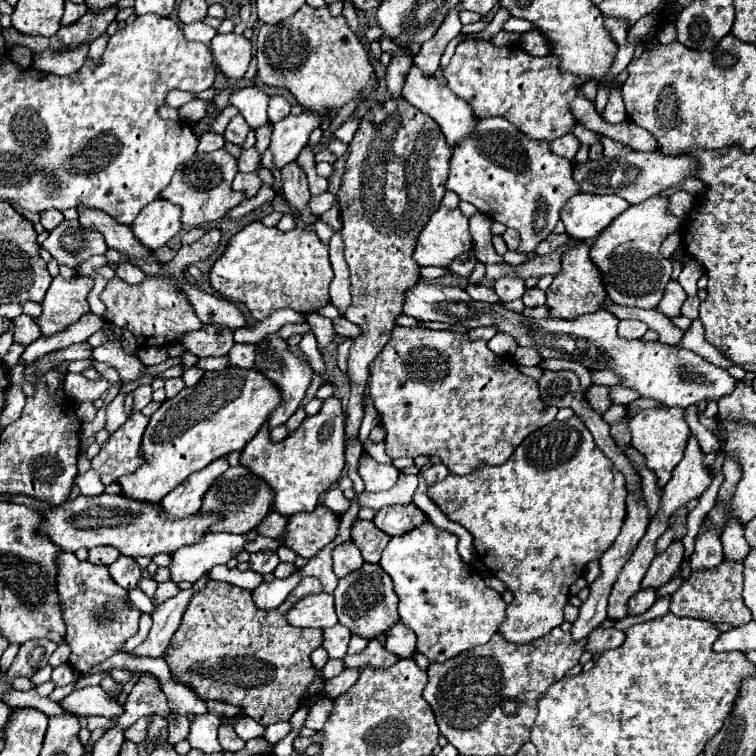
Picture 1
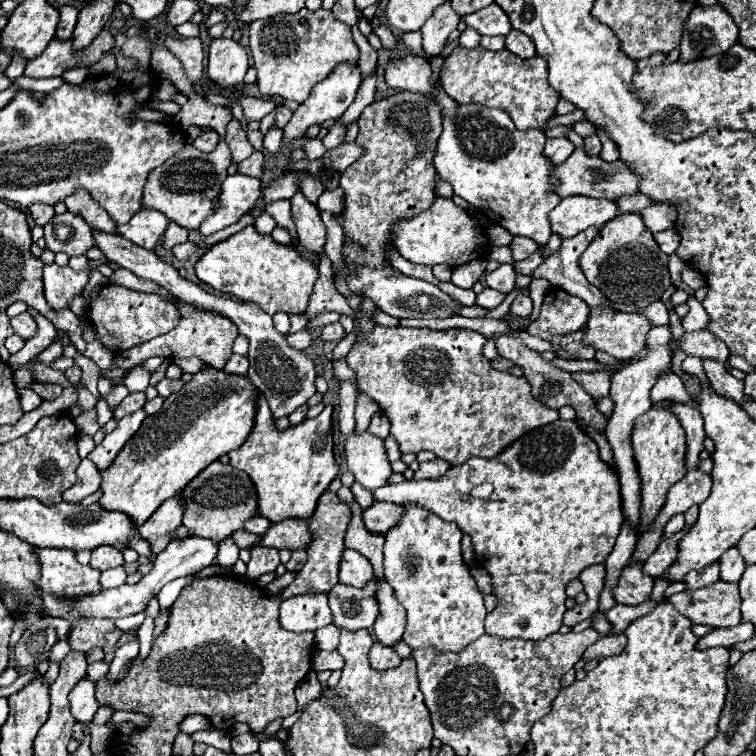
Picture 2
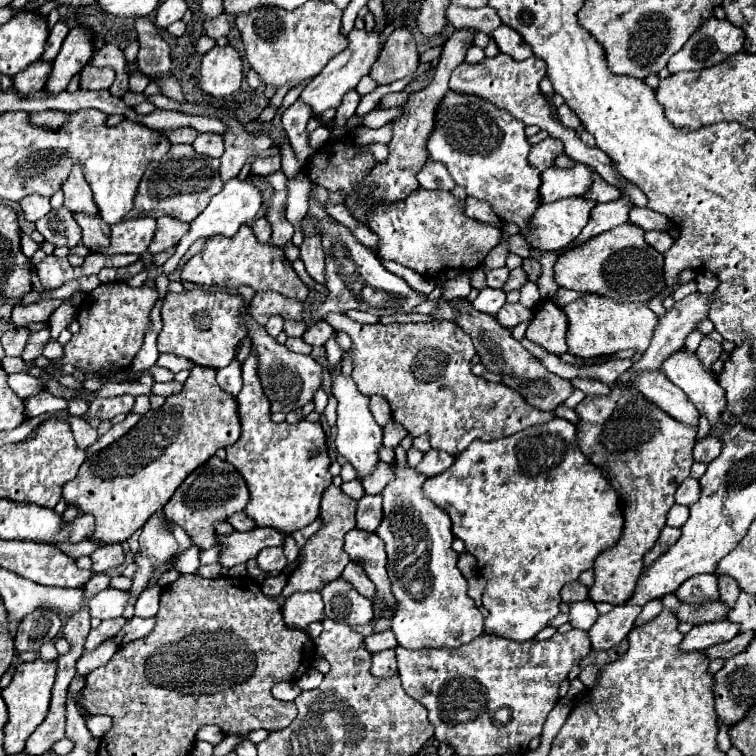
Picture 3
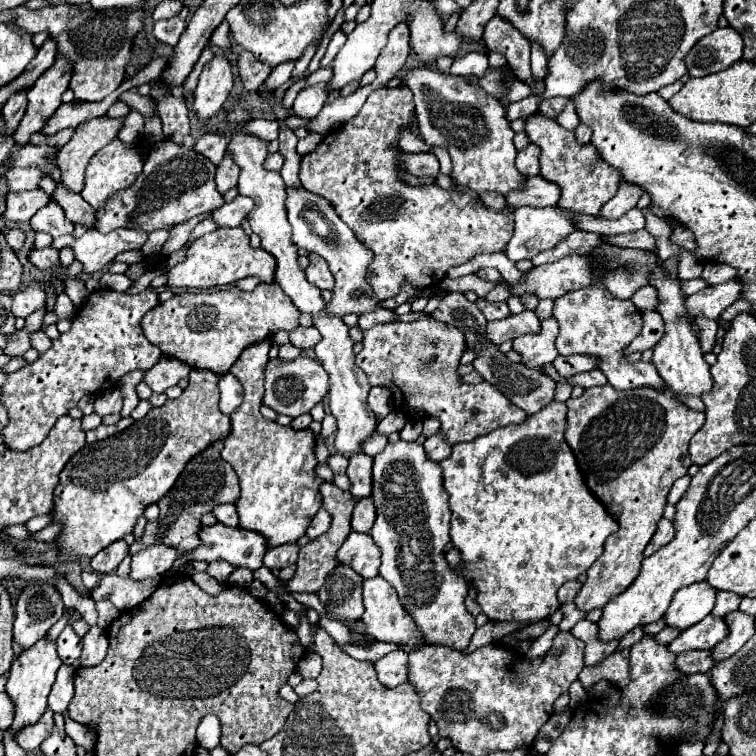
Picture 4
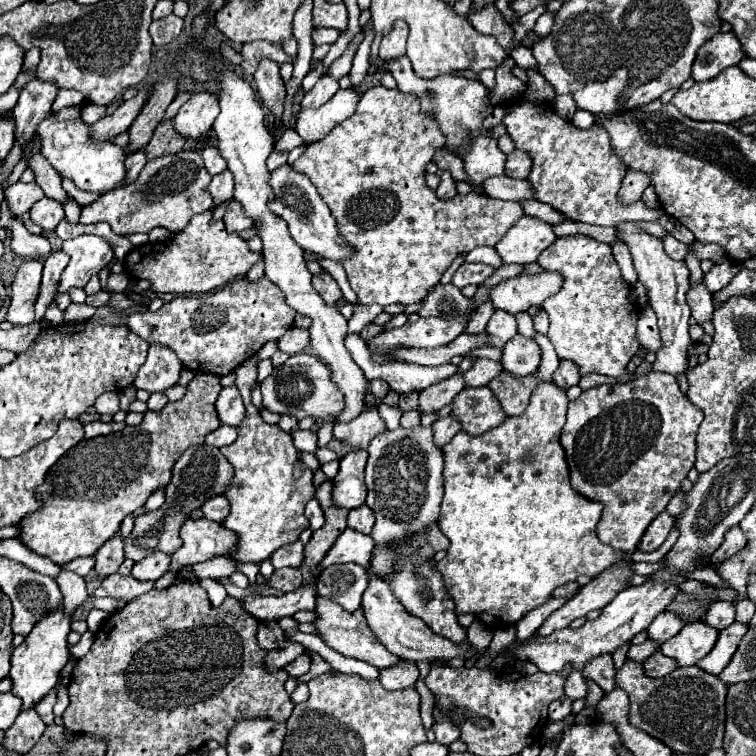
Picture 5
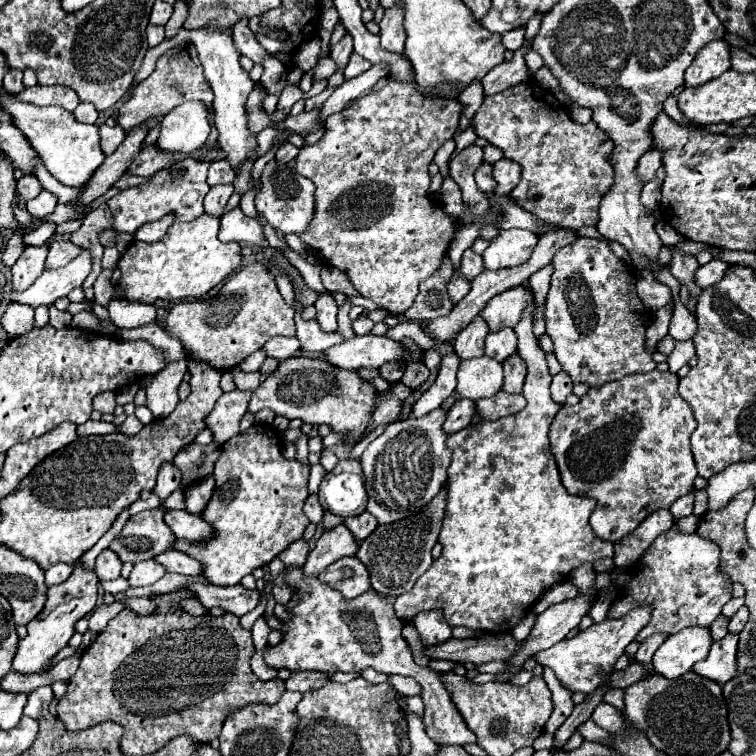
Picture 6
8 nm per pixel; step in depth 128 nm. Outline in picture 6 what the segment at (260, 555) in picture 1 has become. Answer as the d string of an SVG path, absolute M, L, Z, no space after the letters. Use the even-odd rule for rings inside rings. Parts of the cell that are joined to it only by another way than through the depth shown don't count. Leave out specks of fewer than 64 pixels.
M302 538L302 540L296 540L294 544L290 544L282 554L280 554L280 558L282 558L282 562L286 564L286 566L302 566L304 562L306 562L306 558L308 558L308 542Z

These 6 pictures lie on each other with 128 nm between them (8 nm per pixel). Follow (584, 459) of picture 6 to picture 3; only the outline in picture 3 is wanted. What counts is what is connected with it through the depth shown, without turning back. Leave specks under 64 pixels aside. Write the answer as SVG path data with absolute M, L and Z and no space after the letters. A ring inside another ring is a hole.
M614 386L608 396L586 396L574 410L580 420L576 424L578 446L616 490L626 518L626 530L618 544L594 560L594 584L588 590L588 600L618 606L626 604L634 594L644 568L642 556L660 536L666 524L666 512L674 504L676 488L690 476L694 464L692 446L698 428L680 424L642 394L624 392L620 386Z

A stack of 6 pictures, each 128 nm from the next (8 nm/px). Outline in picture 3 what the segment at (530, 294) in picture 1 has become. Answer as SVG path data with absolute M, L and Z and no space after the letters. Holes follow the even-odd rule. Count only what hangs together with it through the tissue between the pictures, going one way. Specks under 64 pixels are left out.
M518 302L518 304L506 304L506 306L498 312L496 320L498 320L500 326L512 330L512 328L518 326L520 322L530 322L532 316L534 316L534 312L528 310L528 308L524 308L524 306Z

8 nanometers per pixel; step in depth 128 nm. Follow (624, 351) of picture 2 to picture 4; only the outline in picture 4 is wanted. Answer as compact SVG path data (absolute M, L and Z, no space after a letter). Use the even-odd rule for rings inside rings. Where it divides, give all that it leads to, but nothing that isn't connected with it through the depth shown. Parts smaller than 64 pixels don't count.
M606 268L598 270L598 280L582 290L568 292L554 300L552 316L556 318L560 332L556 336L556 350L562 356L570 354L588 354L598 358L598 370L604 372L608 382L616 390L632 390L640 386L654 386L664 388L664 380L658 376L654 364L646 362L628 362L624 356L626 346L640 334L642 330L642 316L640 310L632 304L632 300L620 300L610 296L610 292L602 284L602 276Z

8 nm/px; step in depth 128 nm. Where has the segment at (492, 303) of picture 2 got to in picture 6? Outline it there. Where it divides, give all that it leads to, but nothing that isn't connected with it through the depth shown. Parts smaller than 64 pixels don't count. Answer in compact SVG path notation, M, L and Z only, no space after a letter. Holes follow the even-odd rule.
M504 328L500 332L490 332L486 336L486 356L504 362L508 356L516 352L516 336L512 328Z

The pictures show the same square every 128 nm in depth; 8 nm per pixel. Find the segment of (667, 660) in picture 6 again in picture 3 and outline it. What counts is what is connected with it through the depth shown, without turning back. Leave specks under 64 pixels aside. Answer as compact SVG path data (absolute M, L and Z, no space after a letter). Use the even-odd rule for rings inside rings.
M728 620L720 622L704 622L696 624L680 642L682 652L692 652L692 650L706 650L708 646L728 642L738 634L738 624L732 624Z

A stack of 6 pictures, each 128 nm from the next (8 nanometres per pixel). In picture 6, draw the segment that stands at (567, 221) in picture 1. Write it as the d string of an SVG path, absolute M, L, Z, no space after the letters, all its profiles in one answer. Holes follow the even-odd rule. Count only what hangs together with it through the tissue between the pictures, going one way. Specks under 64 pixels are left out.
M502 230L496 240L490 242L490 246L484 250L484 268L486 270L500 270L500 268L512 268L524 264L532 248L536 246L538 236L530 230Z

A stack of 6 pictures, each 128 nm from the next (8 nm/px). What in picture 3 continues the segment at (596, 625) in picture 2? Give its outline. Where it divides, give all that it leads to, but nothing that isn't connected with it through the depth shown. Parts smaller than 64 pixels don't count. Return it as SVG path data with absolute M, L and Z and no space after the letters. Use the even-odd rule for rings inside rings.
M590 600L570 604L570 612L568 612L568 624L570 626L574 626L574 628L582 628L582 626L586 628L588 626L590 628L596 618L598 618L598 612Z

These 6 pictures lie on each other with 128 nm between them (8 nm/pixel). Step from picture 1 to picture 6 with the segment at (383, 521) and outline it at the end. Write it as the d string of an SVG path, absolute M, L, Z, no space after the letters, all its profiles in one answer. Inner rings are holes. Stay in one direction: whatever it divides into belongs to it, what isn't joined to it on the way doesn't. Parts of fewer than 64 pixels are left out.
M362 512L360 516L352 516L348 520L344 520L344 524L348 526L348 530L352 532L352 536L362 542L366 536L370 536L374 532L374 528L378 526L376 518L370 512Z

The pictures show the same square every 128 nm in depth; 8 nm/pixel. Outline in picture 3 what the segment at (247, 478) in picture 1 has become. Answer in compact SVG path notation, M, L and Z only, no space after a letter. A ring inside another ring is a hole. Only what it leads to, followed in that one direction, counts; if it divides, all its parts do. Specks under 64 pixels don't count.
M212 456L208 462L196 468L184 480L184 484L180 484L180 488L176 488L172 500L168 500L162 512L170 522L176 522L180 528L184 528L184 532L188 532L188 536L200 550L208 550L216 546L214 522L226 520L234 512L242 512L248 500L250 500L250 492L240 472L232 468L232 464L220 460L218 456Z

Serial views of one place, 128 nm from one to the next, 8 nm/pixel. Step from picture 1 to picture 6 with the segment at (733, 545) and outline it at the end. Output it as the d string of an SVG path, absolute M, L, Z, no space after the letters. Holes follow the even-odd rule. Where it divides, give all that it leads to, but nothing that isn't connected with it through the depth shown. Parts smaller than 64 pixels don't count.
M718 616L718 620L710 626L710 636L712 640L722 640L728 634L728 618Z

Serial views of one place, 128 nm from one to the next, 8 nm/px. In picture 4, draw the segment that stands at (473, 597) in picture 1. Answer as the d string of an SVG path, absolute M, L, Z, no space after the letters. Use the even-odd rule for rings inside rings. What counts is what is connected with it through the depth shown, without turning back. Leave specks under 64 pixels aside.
M398 440L394 444L386 444L386 448L374 456L372 466L372 500L376 506L376 522L372 526L372 540L380 548L380 568L378 574L388 580L408 614L416 620L418 628L422 630L428 644L442 644L454 650L464 650L470 644L470 638L476 630L474 616L468 614L464 606L464 598L468 594L468 586L462 576L450 570L444 548L450 542L450 508L448 508L448 494L442 486L442 472L440 464L428 460L424 446L418 442L404 442Z

